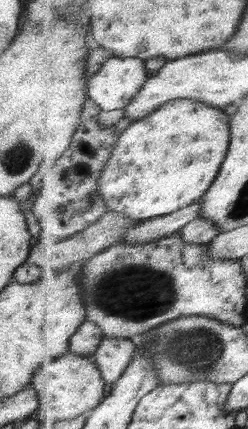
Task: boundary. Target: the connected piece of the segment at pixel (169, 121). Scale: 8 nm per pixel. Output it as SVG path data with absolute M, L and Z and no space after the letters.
M180 99L165 104L147 118L133 122L120 136L116 150L100 177L99 194L108 211L121 212L128 219L144 221L192 207L216 182L232 146L232 116L222 107L198 100Z

